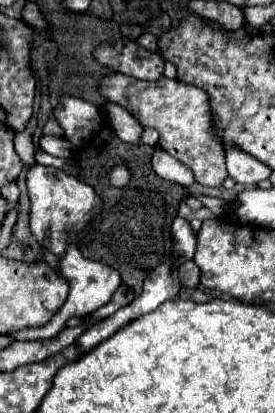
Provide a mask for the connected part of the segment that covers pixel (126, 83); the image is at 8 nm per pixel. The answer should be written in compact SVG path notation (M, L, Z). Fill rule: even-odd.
M116 73L106 77L100 83L102 93L108 101L122 105L128 109L142 125L154 127L160 133L160 147L176 157L180 163L188 165L194 173L194 181L208 187L220 187L226 173L226 157L224 157L224 143L218 135L214 135L214 119L206 91L194 85L186 85L178 79L158 79L158 81L140 81L134 77L126 77Z

